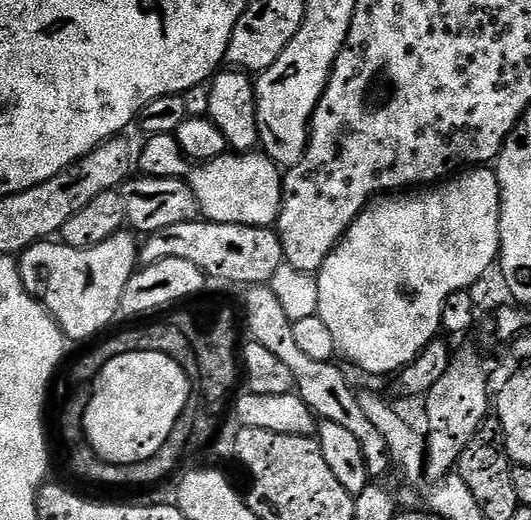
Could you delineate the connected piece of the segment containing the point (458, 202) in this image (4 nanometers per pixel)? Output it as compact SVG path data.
M486 166L471 167L445 182L427 187L425 190L414 190L409 194L382 194L371 199L370 203L362 209L361 214L350 224L350 229L347 230L344 239L335 246L334 251L330 253L328 259L316 273L320 290L317 316L324 322L324 326L328 326L329 332L332 333L332 342L336 342L340 356L351 360L360 371L371 372L374 376L388 375L387 377L389 377L408 367L442 332L442 311L448 294L466 290L481 276L487 275L493 264L495 267L500 256L501 221L502 191L498 185L498 173Z

